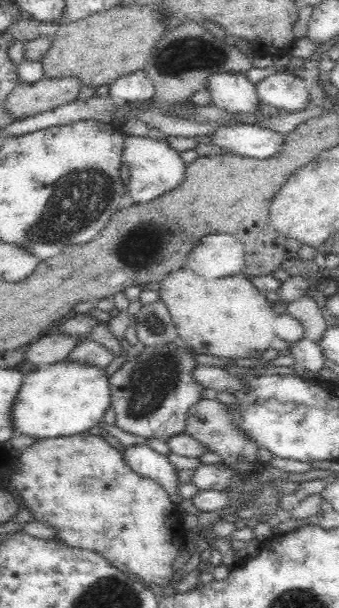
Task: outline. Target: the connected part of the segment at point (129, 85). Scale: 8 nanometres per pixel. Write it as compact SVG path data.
M136 70L132 74L118 77L109 84L108 94L114 99L129 102L153 99L154 84L150 81L144 70Z

